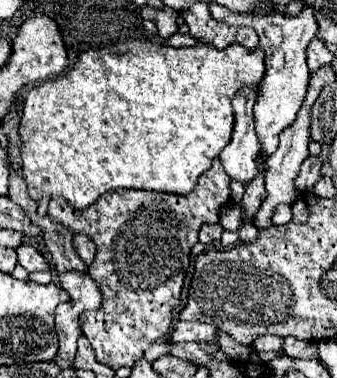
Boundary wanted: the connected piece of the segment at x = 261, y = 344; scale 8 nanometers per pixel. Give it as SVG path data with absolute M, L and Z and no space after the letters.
M259 336L253 342L253 348L257 348L259 352L283 352L283 340L279 336Z

